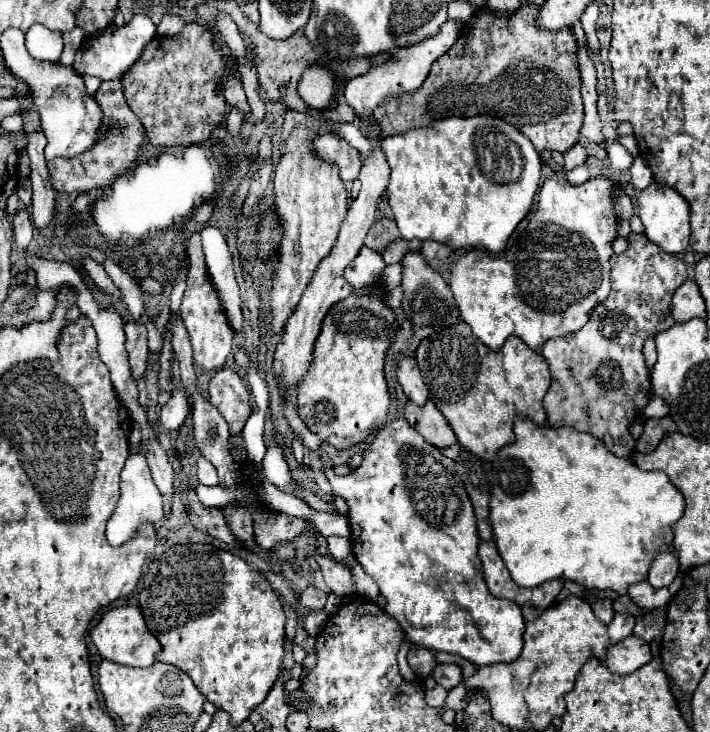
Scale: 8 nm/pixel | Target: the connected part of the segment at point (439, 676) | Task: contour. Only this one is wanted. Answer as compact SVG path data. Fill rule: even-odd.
M436 664L432 670L432 678L446 690L452 690L462 682L462 670L456 664Z

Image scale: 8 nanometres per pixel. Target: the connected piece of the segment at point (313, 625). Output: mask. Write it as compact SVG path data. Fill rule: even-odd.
M322 610L322 612L310 612L310 614L306 614L306 618L304 618L304 628L308 630L310 636L316 638L316 636L322 632L326 620L328 620L328 616L326 616L324 610Z

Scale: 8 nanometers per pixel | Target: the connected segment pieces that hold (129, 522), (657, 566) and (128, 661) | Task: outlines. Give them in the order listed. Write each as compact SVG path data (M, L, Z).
M142 446L140 454L130 452L130 458L126 460L126 466L120 474L120 500L114 508L114 514L108 520L108 530L106 530L108 542L112 546L120 546L122 542L130 540L136 534L136 528L140 524L144 524L144 522L156 524L160 520L162 520L162 494L160 494L160 490L156 488L156 484L150 476L150 468L146 464L144 446Z
M662 552L662 554L658 554L658 558L654 558L654 562L652 562L652 566L650 566L648 582L650 582L654 588L670 586L672 580L676 578L678 570L680 570L680 566L678 566L676 554Z
M120 606L106 610L102 614L102 620L90 630L90 638L102 658L124 666L150 666L154 664L160 650L160 642L148 632L146 622L136 606Z

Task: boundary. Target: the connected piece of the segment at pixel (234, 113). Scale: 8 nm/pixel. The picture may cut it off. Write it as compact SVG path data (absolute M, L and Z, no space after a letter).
M232 108L226 120L227 129L230 135L234 138L240 135L240 127L242 125L242 114L238 109Z

